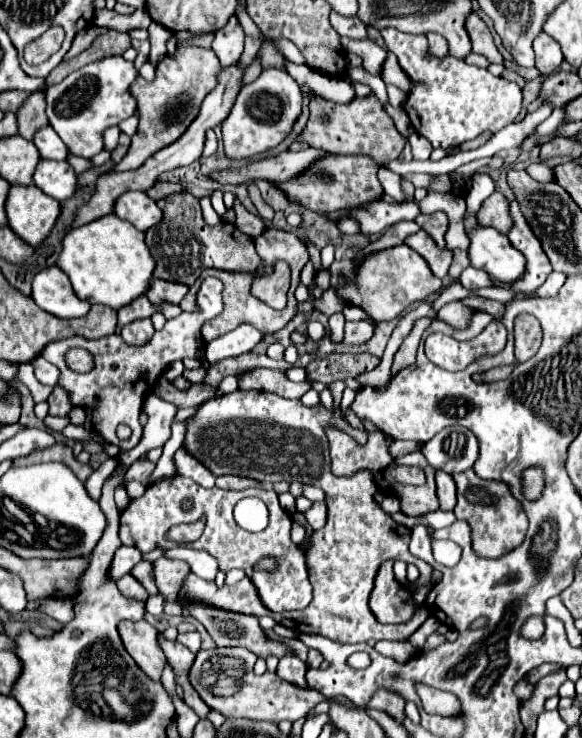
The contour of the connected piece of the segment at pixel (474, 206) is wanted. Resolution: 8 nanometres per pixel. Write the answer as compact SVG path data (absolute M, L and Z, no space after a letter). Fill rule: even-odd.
M475 172L475 174L471 176L471 180L473 180L473 184L471 184L471 190L469 190L467 198L465 198L465 200L467 200L467 212L465 212L463 220L469 218L471 214L475 214L475 212L479 210L479 206L483 204L483 200L485 200L489 194L495 192L495 182L493 182L493 178L491 178L489 174L479 174L479 172Z

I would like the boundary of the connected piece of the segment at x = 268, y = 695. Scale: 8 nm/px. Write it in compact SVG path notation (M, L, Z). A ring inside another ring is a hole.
M213 648L213 650L199 650L195 656L195 662L189 670L189 682L191 686L197 690L197 694L201 696L201 700L221 712L225 718L251 718L251 720L271 720L271 722L281 722L281 720L289 720L295 722L299 718L305 718L305 714L319 702L325 700L323 694L319 694L317 690L301 690L289 682L283 682L277 678L277 674L261 674L257 676L253 672L253 664L255 664L257 656L253 652L249 652L247 648Z

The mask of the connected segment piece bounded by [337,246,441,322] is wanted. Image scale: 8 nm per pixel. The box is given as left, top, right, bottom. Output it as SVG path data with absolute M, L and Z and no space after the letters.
M395 246L365 258L355 274L355 284L341 284L337 294L349 304L363 308L375 322L387 322L397 318L399 312L409 308L415 302L423 302L429 294L441 288L441 280L435 278L427 262L415 254L409 246Z

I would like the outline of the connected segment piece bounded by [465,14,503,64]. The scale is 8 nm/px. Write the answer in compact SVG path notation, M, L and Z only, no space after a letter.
M471 14L467 18L467 34L471 38L471 44L473 44L473 52L475 54L483 54L489 62L495 62L495 64L503 64L503 56L501 52L497 50L495 42L493 42L493 36L487 28L487 24L477 16L477 14Z

